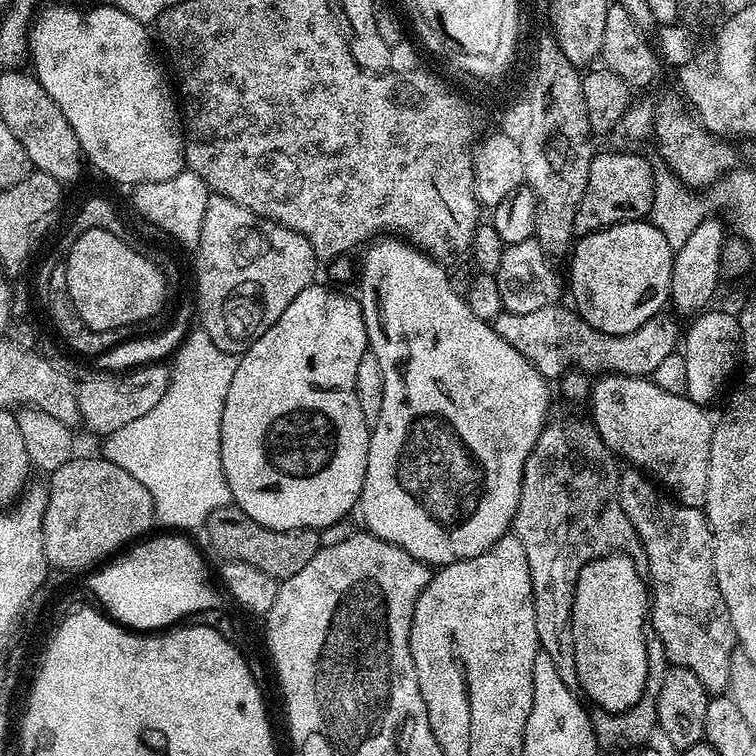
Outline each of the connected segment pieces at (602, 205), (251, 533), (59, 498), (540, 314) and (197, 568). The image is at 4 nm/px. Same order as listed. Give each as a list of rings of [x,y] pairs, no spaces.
[[[597,151],[590,162],[590,174],[586,178],[586,190],[582,194],[582,202],[578,206],[578,214],[574,214],[574,232],[577,237],[587,236],[589,232],[597,232],[615,224],[625,224],[631,220],[643,220],[651,217],[654,206],[654,182],[656,173],[654,164],[636,152],[600,152]]]
[[[235,506],[220,508],[210,517],[206,525],[208,540],[218,555],[225,561],[237,560],[250,566],[258,566],[262,574],[270,574],[276,581],[289,580],[310,563],[310,558],[318,554],[322,547],[319,531],[315,528],[291,528],[278,530],[262,526],[262,522],[254,522],[250,514]]]
[[[99,455],[79,456],[54,469],[50,473],[49,480],[52,481],[46,484],[44,552],[55,561],[55,567],[64,566],[68,574],[107,561],[125,546],[151,533],[156,520],[150,490],[146,490],[138,478],[122,470],[122,466],[113,460],[105,460]]]
[[[560,302],[547,304],[531,314],[501,310],[494,321],[496,333],[510,342],[510,346],[525,356],[545,378],[559,378],[571,368],[589,374],[616,373],[648,378],[654,370],[658,370],[664,359],[677,351],[682,340],[681,321],[675,315],[668,316],[667,311],[642,322],[642,326],[638,326],[638,330],[630,330],[630,334],[606,334],[591,328],[579,312],[562,305]]]
[[[156,535],[133,543],[123,554],[96,570],[101,572],[91,573],[90,592],[99,600],[99,607],[129,630],[164,630],[190,618],[196,611],[210,610],[221,603],[221,593],[214,580],[212,585],[203,558],[199,550],[184,537],[187,535]]]

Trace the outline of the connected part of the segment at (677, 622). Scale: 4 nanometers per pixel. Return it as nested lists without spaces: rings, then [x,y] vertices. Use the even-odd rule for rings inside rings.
[[[624,470],[620,473],[620,505],[626,518],[630,518],[648,559],[646,576],[650,581],[650,621],[662,640],[669,665],[694,670],[694,674],[698,674],[698,682],[702,682],[709,694],[727,693],[730,658],[737,651],[738,641],[730,622],[730,610],[726,610],[722,590],[718,590],[716,571],[712,565],[712,531],[708,519],[700,508],[688,508],[669,498],[643,471],[630,471],[632,472]]]

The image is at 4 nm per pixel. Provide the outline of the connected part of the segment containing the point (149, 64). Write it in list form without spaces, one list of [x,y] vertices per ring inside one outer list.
[[[48,4],[37,11],[28,30],[28,56],[30,64],[32,60],[31,71],[34,73],[36,80],[42,86],[42,90],[46,90],[46,94],[50,94],[50,98],[54,98],[54,102],[58,106],[58,110],[62,110],[62,114],[66,114],[66,122],[70,122],[70,126],[74,130],[74,134],[80,143],[80,151],[86,157],[87,163],[92,164],[100,172],[105,172],[112,180],[117,180],[120,184],[128,184],[127,186],[135,186],[145,184],[147,180],[150,182],[158,182],[166,178],[174,178],[179,172],[185,171],[184,162],[184,138],[185,131],[182,127],[182,112],[178,107],[178,96],[174,91],[173,81],[170,79],[169,73],[166,71],[165,65],[162,63],[161,57],[152,53],[152,44],[154,48],[154,40],[143,23],[134,18],[130,18],[130,14],[126,14],[117,8],[101,6],[101,8],[92,8],[83,16],[76,8],[71,8],[68,4]]]

